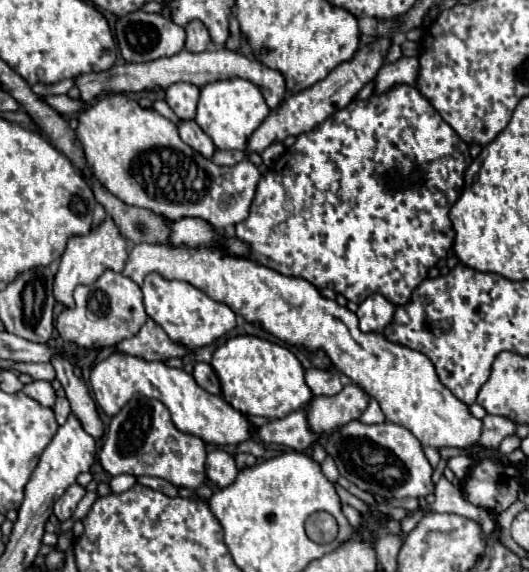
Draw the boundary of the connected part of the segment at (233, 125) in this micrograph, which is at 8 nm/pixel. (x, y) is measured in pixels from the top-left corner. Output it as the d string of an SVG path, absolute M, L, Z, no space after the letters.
M226 79L226 81L208 83L206 87L200 89L196 123L214 141L216 149L244 151L250 135L266 119L268 113L270 113L270 107L266 105L262 93L258 91L258 87L254 83L250 83L246 79Z

